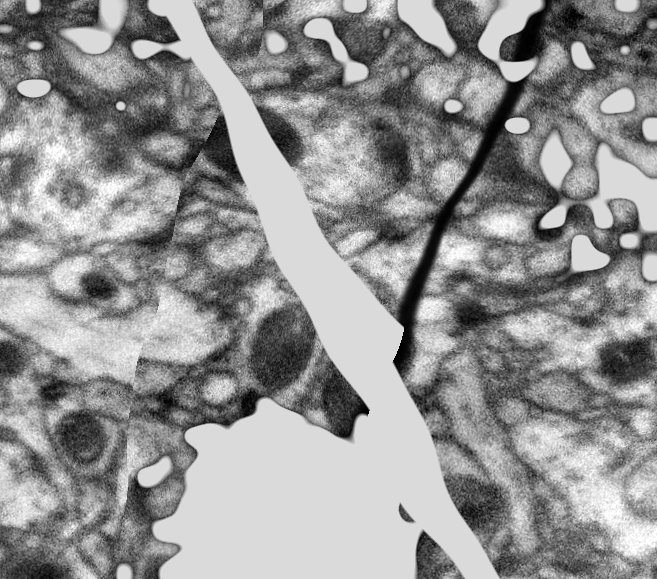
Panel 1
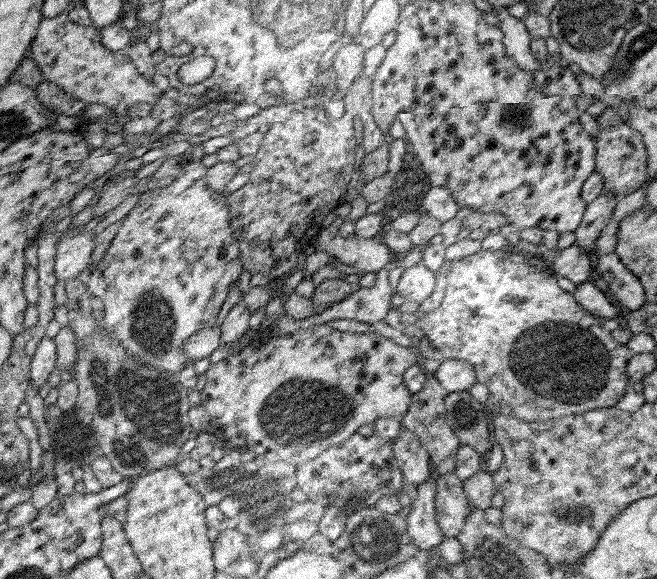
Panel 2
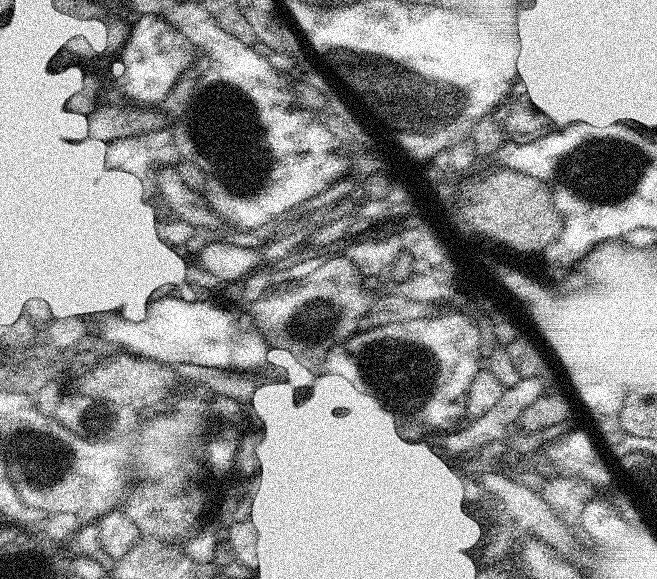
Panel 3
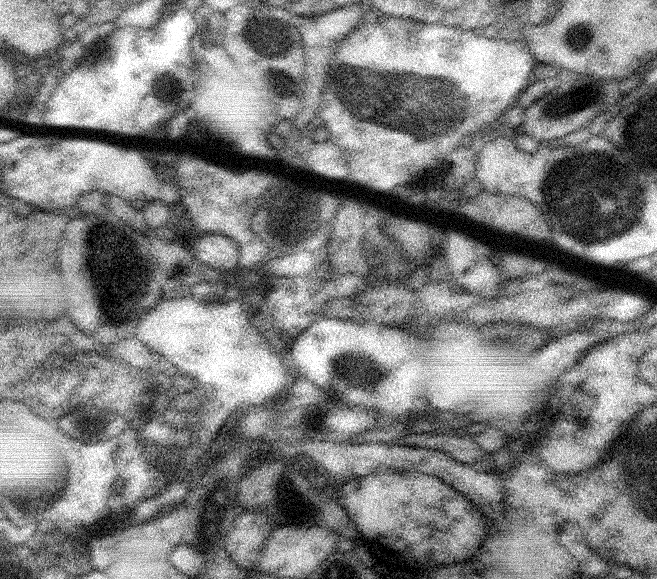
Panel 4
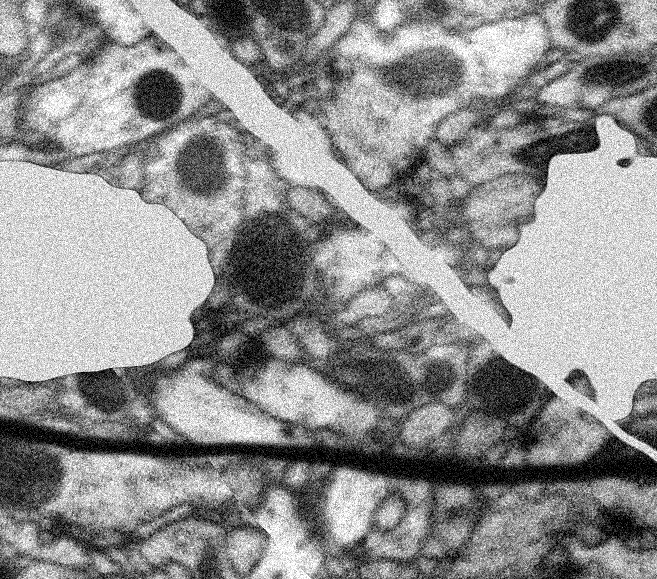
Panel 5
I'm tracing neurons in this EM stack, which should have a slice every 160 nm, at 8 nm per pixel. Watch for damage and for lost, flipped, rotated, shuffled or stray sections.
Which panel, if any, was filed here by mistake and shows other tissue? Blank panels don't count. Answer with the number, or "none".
2

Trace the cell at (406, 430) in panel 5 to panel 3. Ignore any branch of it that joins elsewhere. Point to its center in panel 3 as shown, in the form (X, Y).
(487, 391)

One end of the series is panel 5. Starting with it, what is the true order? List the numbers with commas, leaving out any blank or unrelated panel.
5, 4, 3, 1

